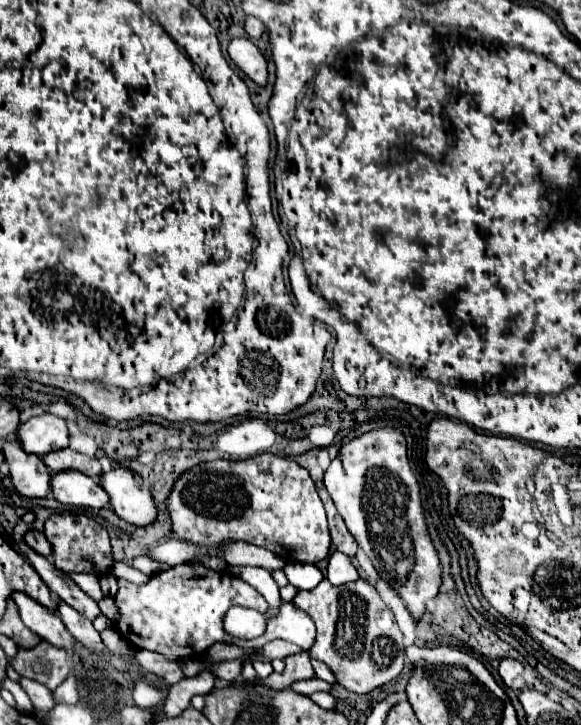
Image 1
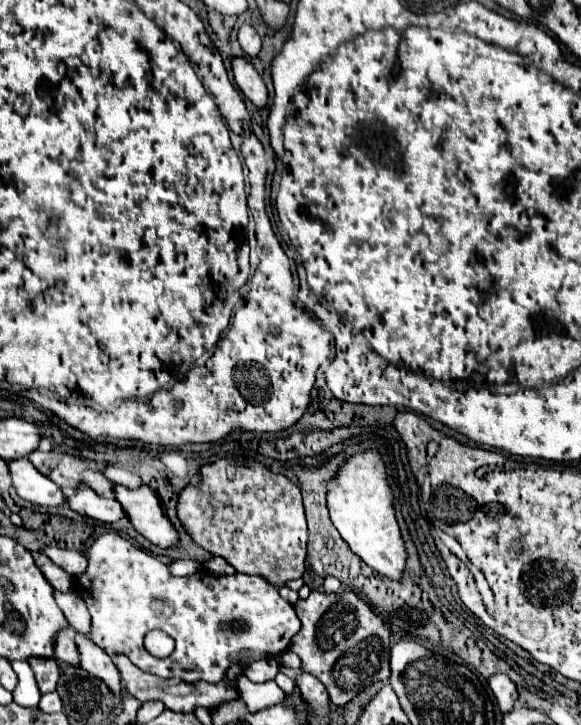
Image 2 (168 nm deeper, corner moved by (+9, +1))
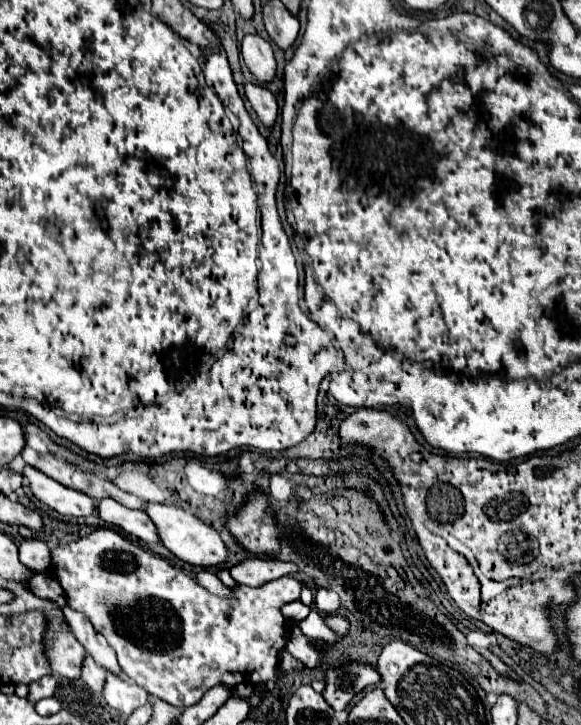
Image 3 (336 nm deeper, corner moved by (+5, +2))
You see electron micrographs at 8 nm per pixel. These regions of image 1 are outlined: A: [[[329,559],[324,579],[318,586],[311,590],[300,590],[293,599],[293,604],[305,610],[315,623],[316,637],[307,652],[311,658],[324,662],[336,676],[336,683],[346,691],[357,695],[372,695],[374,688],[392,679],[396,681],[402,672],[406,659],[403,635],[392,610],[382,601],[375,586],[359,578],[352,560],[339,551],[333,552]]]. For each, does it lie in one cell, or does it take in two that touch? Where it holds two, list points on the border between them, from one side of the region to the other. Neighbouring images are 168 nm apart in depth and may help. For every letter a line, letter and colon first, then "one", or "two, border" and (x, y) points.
A: two, border (324, 578), (334, 585), (341, 585), (359, 579)

